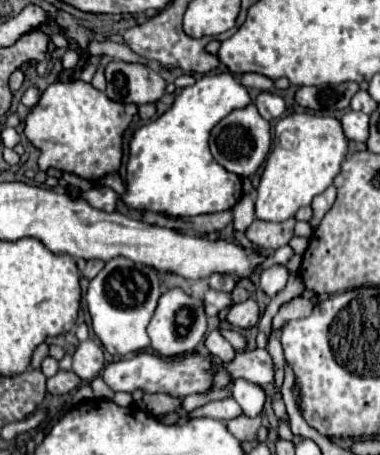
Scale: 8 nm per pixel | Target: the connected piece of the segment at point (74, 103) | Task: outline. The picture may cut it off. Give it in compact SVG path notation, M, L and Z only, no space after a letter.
M54 82L44 90L40 102L28 112L24 120L24 134L40 150L40 170L46 172L48 168L58 168L98 182L120 168L122 134L136 112L138 106L112 102L104 92L96 90L88 82Z

